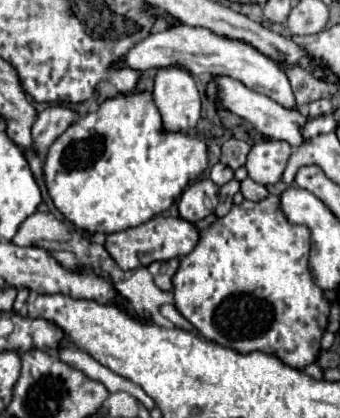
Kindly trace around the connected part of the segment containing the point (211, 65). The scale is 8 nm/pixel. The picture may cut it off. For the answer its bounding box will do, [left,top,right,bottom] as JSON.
[112,24,298,110]

